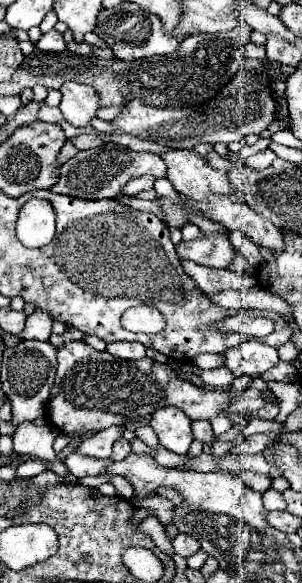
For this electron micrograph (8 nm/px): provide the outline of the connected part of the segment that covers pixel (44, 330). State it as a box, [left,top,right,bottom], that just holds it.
[18,311,52,339]

